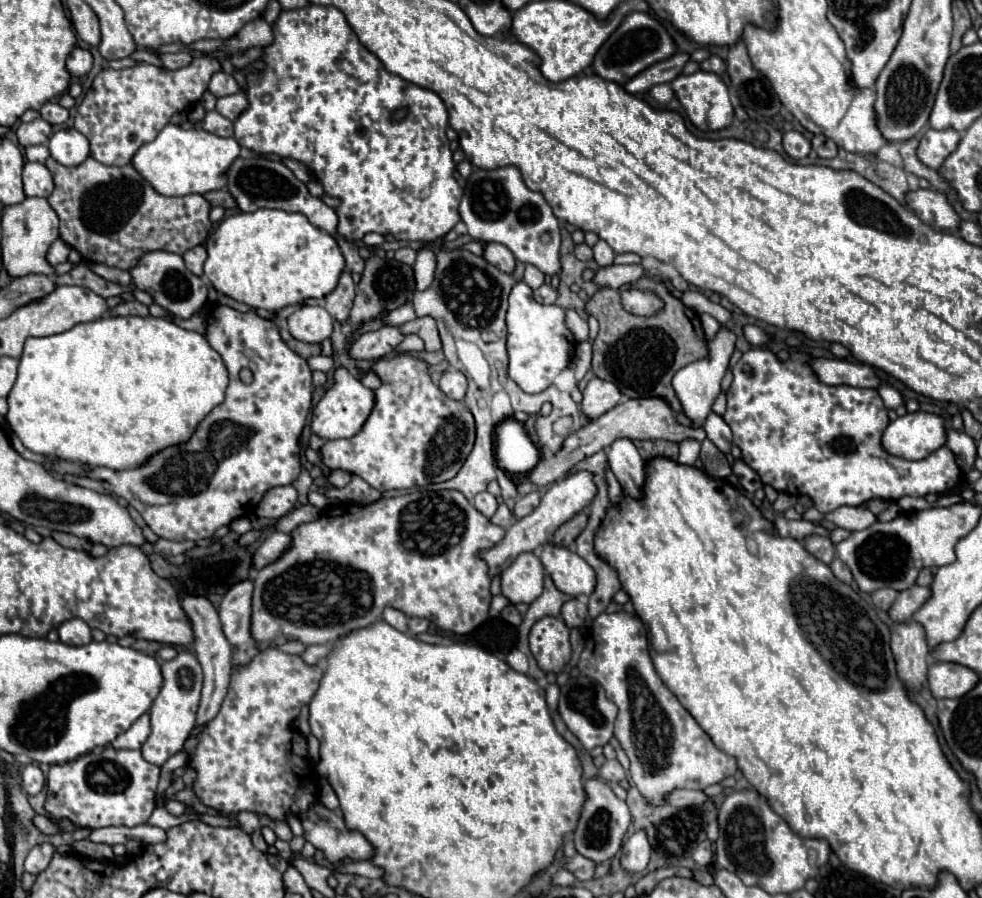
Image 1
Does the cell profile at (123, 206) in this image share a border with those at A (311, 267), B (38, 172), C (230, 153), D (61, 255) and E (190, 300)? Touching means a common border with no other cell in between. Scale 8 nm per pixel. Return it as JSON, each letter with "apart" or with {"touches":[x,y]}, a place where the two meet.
{"A":{"touches":[208,234]},"B":{"touches":[52,179]},"C":{"touches":[156,189]},"D":{"touches":[65,241]},"E":{"touches":[155,250]}}

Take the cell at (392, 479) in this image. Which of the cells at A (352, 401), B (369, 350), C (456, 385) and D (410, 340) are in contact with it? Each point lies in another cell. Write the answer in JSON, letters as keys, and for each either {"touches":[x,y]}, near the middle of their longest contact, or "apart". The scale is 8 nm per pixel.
{"A":{"touches":[361,427]},"B":{"touches":[383,357]},"C":{"touches":[444,393]},"D":{"touches":[402,353]}}

